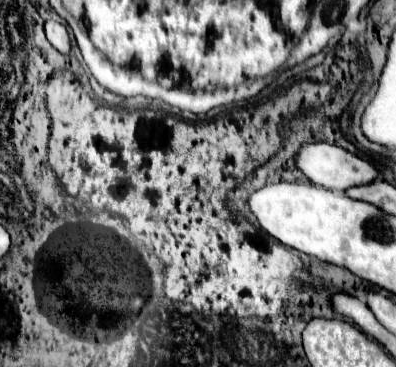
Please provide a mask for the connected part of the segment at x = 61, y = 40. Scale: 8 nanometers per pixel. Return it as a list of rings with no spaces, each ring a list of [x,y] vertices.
[[[45,21],[45,35],[47,35],[47,39],[51,41],[51,45],[57,51],[69,53],[69,49],[71,49],[69,35],[67,35],[67,29],[61,23],[57,23],[57,21]]]

